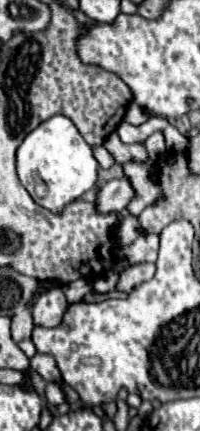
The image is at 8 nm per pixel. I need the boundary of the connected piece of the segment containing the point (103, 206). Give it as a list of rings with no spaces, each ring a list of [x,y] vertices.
[[[112,179],[96,193],[94,207],[102,215],[120,213],[122,209],[126,209],[126,205],[132,201],[132,197],[134,197],[134,191],[132,191],[128,179]]]

